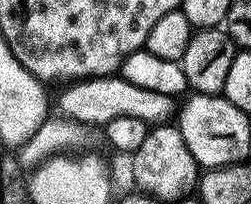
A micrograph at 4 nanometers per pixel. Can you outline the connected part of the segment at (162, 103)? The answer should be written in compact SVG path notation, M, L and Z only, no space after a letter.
M121 75L92 77L68 84L67 89L60 95L59 101L68 118L76 122L91 125L106 126L109 119L121 115L133 115L133 119L141 119L148 123L167 123L176 116L176 98L163 95L161 91L147 91L145 87L137 87L129 83Z

